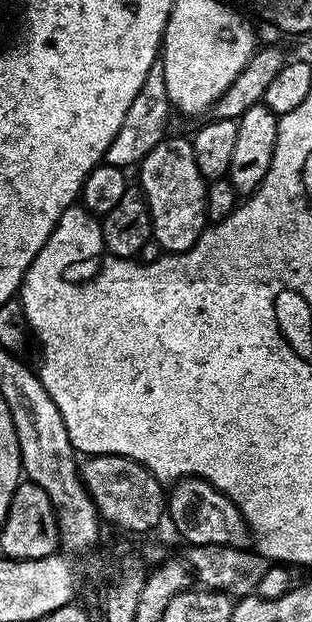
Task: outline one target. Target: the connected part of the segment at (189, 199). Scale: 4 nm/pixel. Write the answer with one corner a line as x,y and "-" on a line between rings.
189,137
161,139
144,156
140,163
138,178
140,189
146,195
146,203
152,216
152,238
159,242
163,251
179,254
196,244
208,225
206,217
207,179
202,177
194,159
194,143

